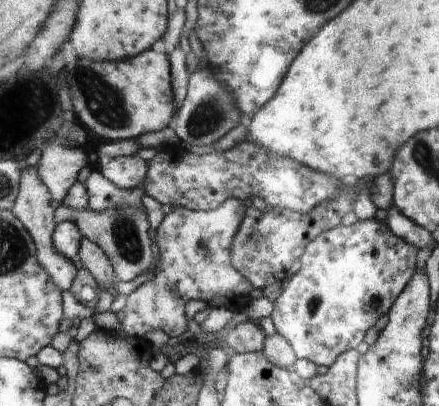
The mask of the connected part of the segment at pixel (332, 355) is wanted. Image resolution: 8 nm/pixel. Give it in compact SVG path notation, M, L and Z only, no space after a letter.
M375 217L358 220L350 226L339 224L321 232L301 257L301 269L291 275L291 280L274 301L270 318L276 331L291 344L297 358L312 361L316 366L335 364L344 352L361 349L361 345L365 345L365 337L377 329L377 321L392 311L392 305L416 273L415 257L419 250L416 245L397 237L385 222Z

